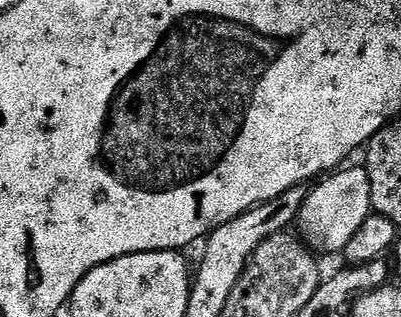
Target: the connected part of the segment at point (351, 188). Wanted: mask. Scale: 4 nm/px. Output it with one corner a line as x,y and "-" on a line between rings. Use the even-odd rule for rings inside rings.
358,165
347,168
325,175
307,193
296,219
297,229
300,228
299,237
311,251
319,255
343,253
353,233
372,213
371,182
365,167

